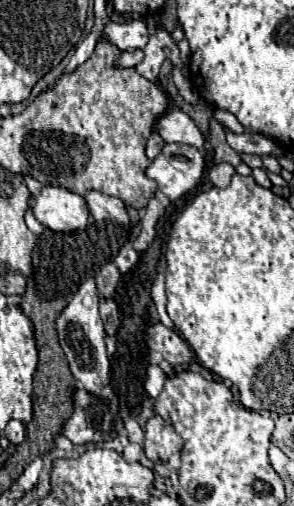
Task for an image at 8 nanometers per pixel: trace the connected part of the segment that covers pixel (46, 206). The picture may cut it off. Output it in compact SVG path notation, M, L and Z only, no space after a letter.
M45 186L33 202L35 218L53 232L75 232L87 226L89 208L83 196L59 186Z

